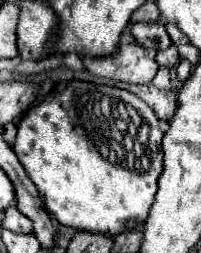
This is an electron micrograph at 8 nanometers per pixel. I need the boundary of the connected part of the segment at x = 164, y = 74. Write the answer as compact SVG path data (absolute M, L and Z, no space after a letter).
M160 67L160 69L158 69L158 73L156 73L156 77L152 79L152 83L154 83L156 87L160 87L160 89L168 89L168 91L172 91L170 73L168 73L166 67Z

